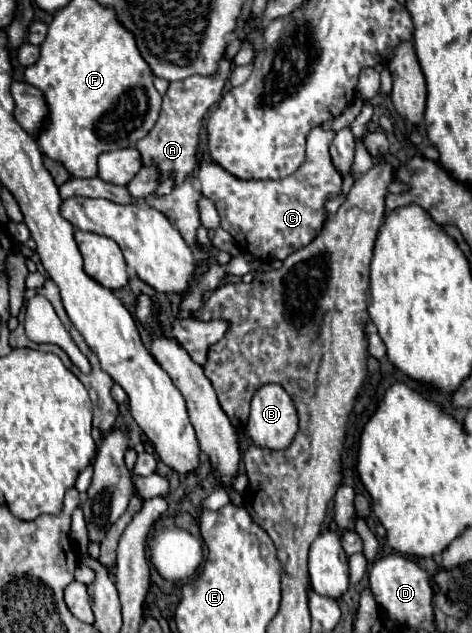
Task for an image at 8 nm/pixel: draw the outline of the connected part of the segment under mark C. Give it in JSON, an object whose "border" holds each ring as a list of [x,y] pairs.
{"border":[[[313,128],[307,136],[305,162],[283,180],[239,180],[213,162],[207,150],[201,152],[197,170],[201,192],[215,204],[221,228],[235,238],[241,252],[251,254],[261,262],[285,260],[321,232],[327,222],[325,202],[341,192],[341,174],[335,170],[329,156],[333,136],[333,132]]]}

